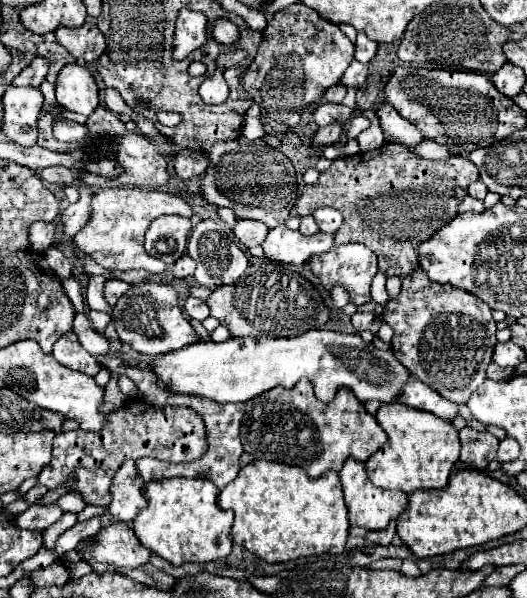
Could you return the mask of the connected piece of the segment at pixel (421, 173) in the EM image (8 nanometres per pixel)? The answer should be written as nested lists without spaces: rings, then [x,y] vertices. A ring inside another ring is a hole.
[[[384,144],[378,150],[358,152],[348,158],[338,158],[332,166],[320,174],[316,184],[300,184],[296,198],[298,216],[312,214],[322,204],[328,204],[342,212],[344,224],[338,228],[336,244],[344,242],[360,242],[368,246],[378,256],[378,268],[386,276],[404,278],[418,266],[418,250],[416,246],[428,240],[434,232],[446,226],[456,214],[462,196],[470,182],[478,180],[478,168],[466,156],[450,156],[446,160],[424,160],[420,156],[410,154],[404,146]]]

